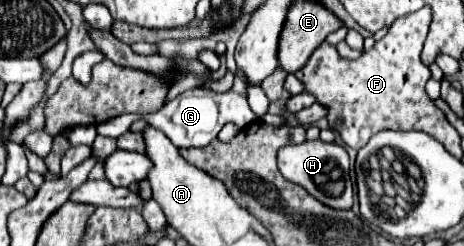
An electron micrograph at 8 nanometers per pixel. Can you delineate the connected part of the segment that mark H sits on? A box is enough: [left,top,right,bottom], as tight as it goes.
[278,141,353,209]

